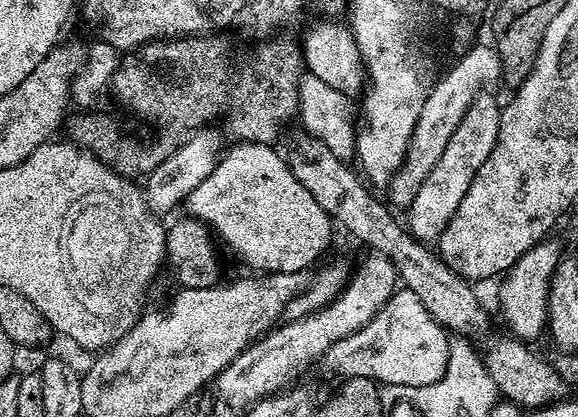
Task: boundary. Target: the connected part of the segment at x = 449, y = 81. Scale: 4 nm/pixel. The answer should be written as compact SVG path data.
M471 45L465 51L467 53L439 80L431 85L426 92L424 108L420 108L420 120L416 120L416 128L410 137L406 159L402 161L402 166L390 178L388 187L388 202L391 207L409 207L410 201L420 192L420 184L428 180L428 172L436 168L436 160L440 160L440 155L444 153L444 147L448 140L452 140L452 132L456 132L456 127L460 125L460 120L464 120L464 112L468 112L474 99L483 93L486 81L494 82L503 77L502 61L498 59L498 51L493 45L486 46Z

